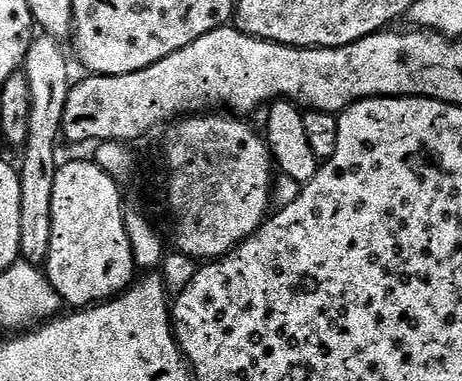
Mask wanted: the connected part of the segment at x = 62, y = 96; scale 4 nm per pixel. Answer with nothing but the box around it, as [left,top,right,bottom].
[19,33,70,265]

